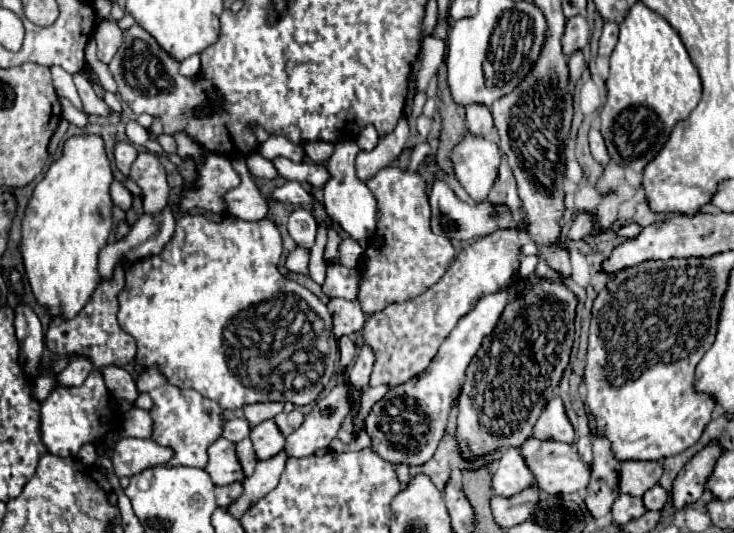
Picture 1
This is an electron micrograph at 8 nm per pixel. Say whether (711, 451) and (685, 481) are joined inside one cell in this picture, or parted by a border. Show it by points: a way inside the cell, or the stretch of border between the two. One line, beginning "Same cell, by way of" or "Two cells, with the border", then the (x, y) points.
Same cell, by way of (690, 474)

